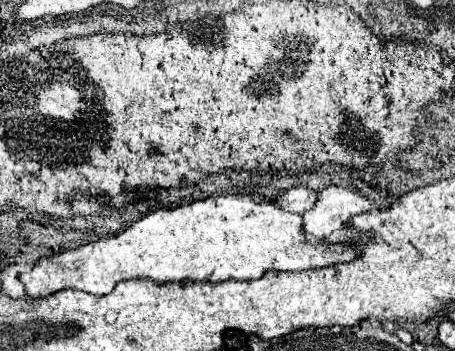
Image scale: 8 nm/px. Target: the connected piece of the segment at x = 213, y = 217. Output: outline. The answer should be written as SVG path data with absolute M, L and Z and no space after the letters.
M246 194L246 196L210 196L210 198L204 198L204 200L196 200L192 204L186 204L186 206L176 206L176 208L158 208L154 212L148 212L144 218L136 220L128 230L124 230L122 234L116 234L116 236L110 236L110 238L100 238L96 242L90 242L90 244L84 244L84 246L78 246L78 248L72 248L72 250L66 250L66 252L60 252L60 254L54 254L54 256L48 256L48 258L40 258L34 268L30 272L22 272L18 276L18 280L24 284L26 288L26 296L28 298L46 298L58 290L64 290L64 288L76 288L76 290L84 290L88 294L94 294L94 296L102 296L102 294L108 294L116 282L120 280L152 280L156 284L182 284L182 282L212 282L212 284L220 284L220 282L228 282L228 280L254 280L254 278L260 278L260 274L264 274L266 270L306 270L306 268L320 268L320 266L330 266L330 264L336 264L336 262L350 262L352 258L356 258L356 250L354 248L346 248L344 244L330 244L330 242L316 242L316 240L308 240L302 236L302 216L300 214L290 214L290 212L282 212L282 210L276 210L274 202L272 200L266 200L264 196L258 196L258 194Z

